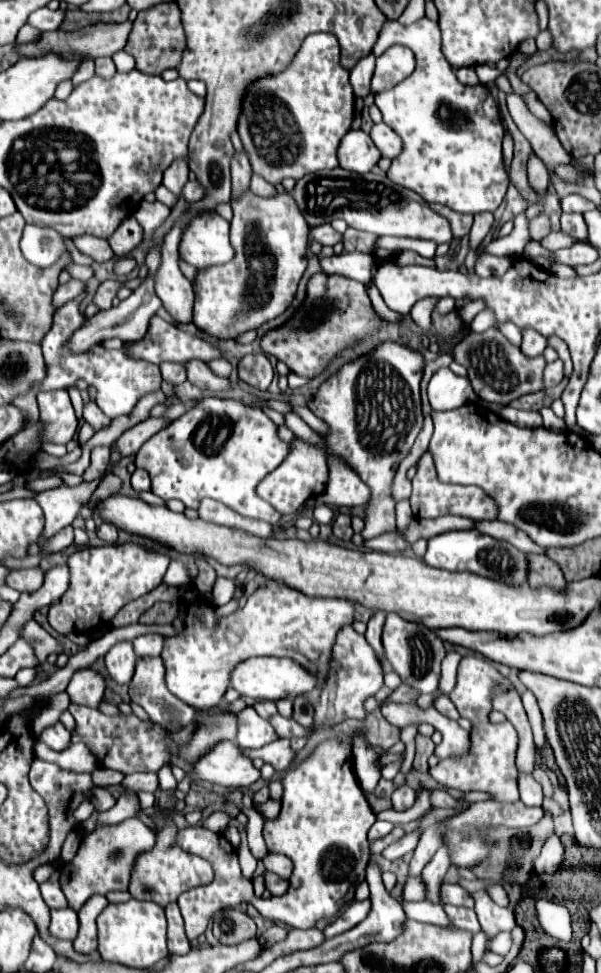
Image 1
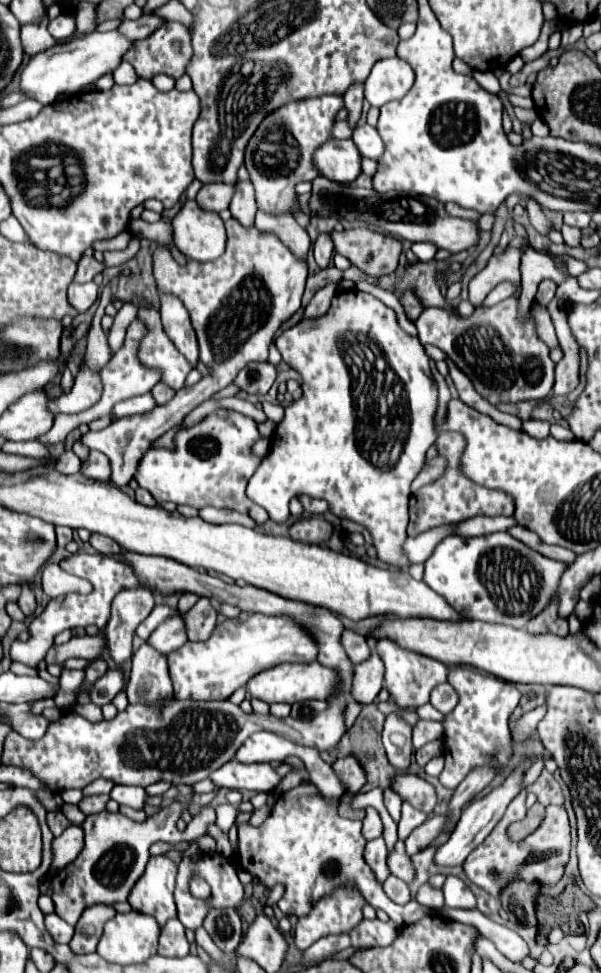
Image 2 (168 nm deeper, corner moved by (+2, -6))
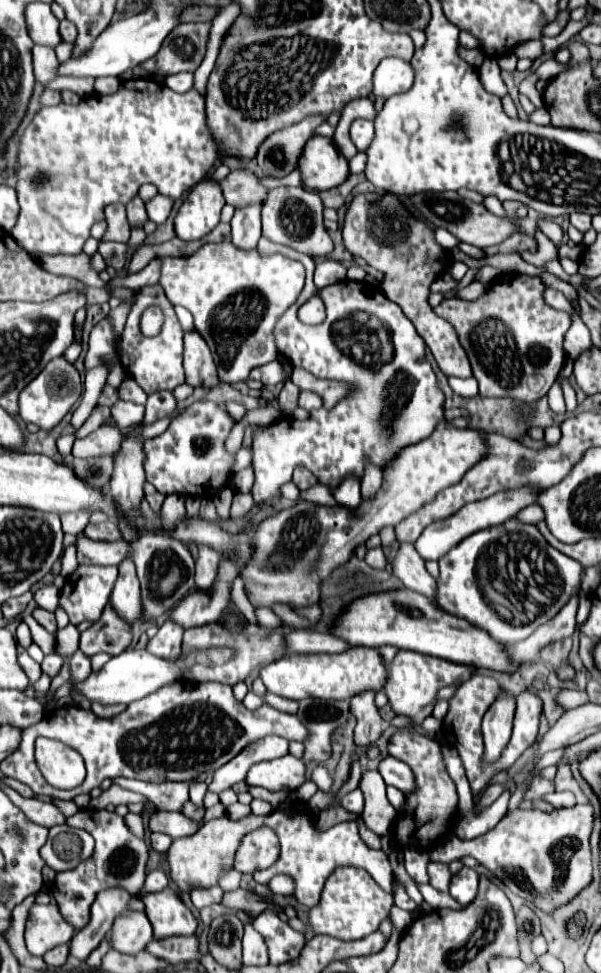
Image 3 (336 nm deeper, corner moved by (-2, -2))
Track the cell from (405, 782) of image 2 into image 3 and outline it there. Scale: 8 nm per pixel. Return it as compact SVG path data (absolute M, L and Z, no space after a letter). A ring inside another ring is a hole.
M383 757L379 761L379 773L387 785L393 785L393 787L401 789L403 793L415 789L411 769L403 761L397 761L395 757Z

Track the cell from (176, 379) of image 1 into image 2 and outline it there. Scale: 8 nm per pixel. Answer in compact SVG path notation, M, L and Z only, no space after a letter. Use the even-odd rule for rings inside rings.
M161 381L151 389L151 393L153 393L153 397L155 397L157 405L167 403L167 401L175 395L175 391L171 391L171 387L169 387L169 385L165 385L165 383L161 383Z

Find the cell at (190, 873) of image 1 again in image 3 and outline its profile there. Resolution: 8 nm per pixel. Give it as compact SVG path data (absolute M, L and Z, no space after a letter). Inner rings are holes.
M171 889L149 893L143 897L143 903L145 903L145 913L153 925L155 939L167 939L175 935L183 937L195 935L199 921Z

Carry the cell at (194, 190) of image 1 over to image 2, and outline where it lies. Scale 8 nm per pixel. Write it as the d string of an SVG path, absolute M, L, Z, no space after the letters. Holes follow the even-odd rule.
M211 183L211 185L203 185L201 191L197 193L195 201L199 203L201 209L205 211L223 211L229 209L229 201L233 195L233 185L223 185L223 183Z

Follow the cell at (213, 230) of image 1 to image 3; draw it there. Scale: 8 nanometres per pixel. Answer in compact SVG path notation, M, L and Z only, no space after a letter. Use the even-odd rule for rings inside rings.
M199 181L181 203L175 217L175 233L183 241L197 241L217 227L225 205L223 191L217 181Z

